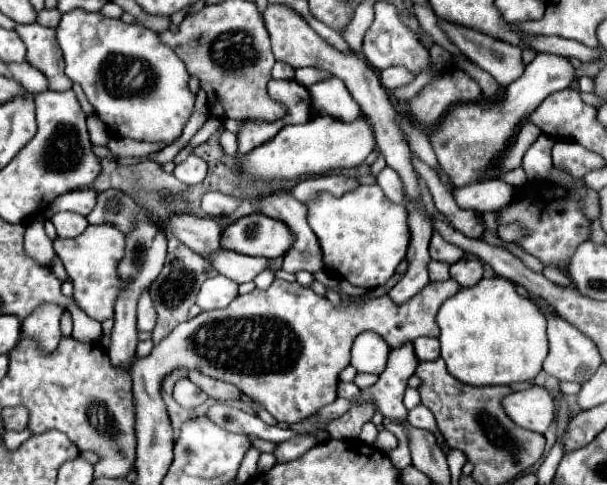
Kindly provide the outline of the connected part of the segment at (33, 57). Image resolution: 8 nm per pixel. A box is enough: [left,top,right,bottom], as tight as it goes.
[16,24,72,90]

